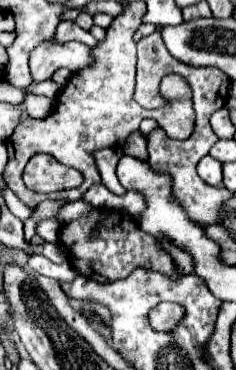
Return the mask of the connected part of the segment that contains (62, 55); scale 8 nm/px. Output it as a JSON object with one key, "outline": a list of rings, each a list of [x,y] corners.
{"outline":[[[50,38],[48,42],[42,42],[36,50],[32,50],[30,70],[34,82],[42,82],[48,80],[58,68],[68,68],[70,72],[74,72],[86,68],[90,60],[90,48],[86,44],[78,41],[58,44],[54,38]]]}

